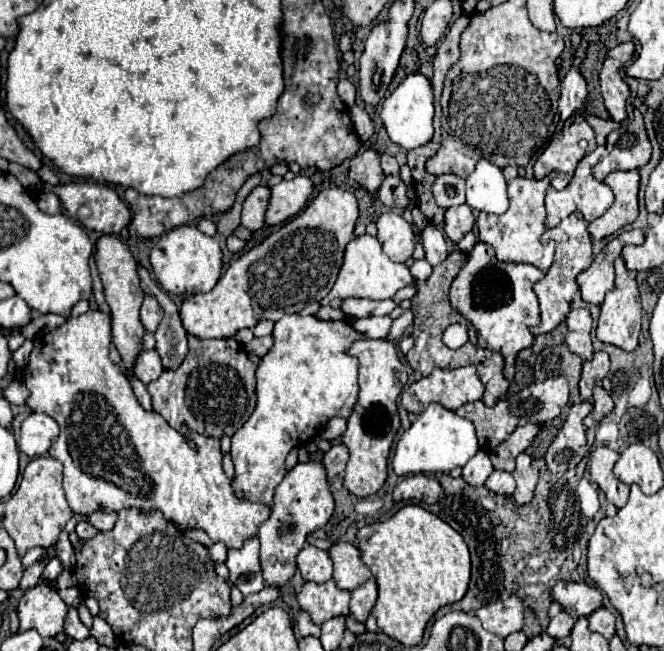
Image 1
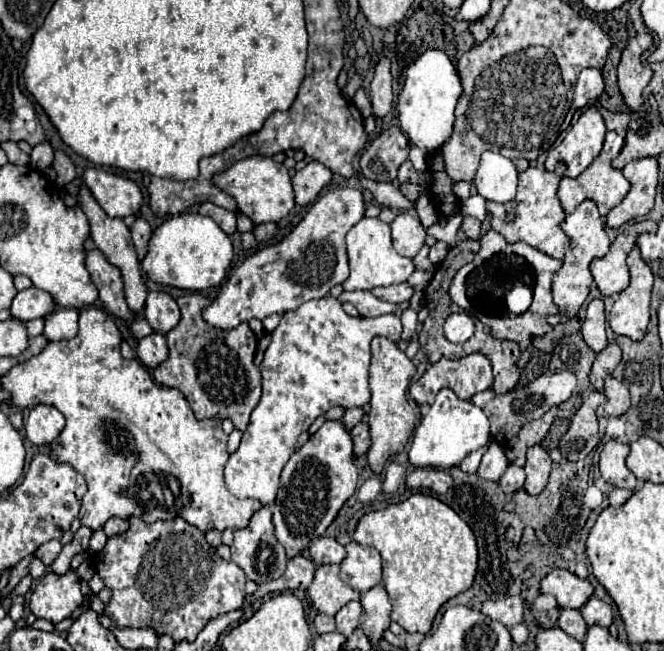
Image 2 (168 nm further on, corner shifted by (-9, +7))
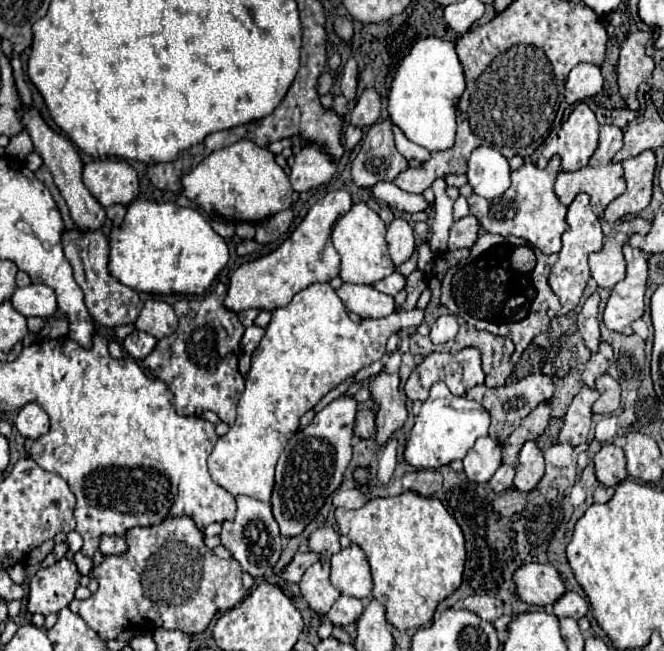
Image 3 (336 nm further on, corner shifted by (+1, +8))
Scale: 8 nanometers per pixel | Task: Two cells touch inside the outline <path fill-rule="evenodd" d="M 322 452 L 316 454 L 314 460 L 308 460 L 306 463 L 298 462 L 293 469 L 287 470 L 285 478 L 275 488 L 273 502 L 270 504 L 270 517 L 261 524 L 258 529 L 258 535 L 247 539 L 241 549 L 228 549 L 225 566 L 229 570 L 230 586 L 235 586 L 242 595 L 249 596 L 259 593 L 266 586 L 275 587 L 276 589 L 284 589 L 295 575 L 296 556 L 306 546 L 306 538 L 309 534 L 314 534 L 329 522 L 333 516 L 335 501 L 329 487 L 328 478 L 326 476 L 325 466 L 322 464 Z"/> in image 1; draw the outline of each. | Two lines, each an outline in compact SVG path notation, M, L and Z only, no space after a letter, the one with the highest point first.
M322 452L314 460L298 462L293 469L287 470L285 478L275 488L273 502L270 504L270 517L261 524L256 536L260 541L260 566L265 586L284 589L295 575L296 556L306 546L306 538L329 522L333 516L335 501L329 487Z
M257 537L247 539L241 549L228 549L225 566L229 570L230 586L235 586L242 595L249 596L265 588L264 577L260 566L260 541Z

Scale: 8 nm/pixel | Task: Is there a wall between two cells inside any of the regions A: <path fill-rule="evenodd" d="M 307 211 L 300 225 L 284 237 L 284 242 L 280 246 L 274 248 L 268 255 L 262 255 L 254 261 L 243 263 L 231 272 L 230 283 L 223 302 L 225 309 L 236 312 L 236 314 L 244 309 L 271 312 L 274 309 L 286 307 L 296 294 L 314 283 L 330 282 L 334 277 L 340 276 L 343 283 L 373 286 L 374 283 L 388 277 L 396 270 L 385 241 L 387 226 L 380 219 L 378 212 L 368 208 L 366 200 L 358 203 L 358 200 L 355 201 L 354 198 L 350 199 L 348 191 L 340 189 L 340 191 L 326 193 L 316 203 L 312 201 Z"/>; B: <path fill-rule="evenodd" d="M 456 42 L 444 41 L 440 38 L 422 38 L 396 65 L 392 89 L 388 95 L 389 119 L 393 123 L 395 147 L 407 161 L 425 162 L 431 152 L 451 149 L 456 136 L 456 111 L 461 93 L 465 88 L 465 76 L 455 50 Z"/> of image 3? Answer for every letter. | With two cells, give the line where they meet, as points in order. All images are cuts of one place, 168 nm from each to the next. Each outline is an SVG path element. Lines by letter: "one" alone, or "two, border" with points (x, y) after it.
A: two, border (354, 200), (350, 208), (331, 229), (329, 242), (340, 259), (339, 275)
B: two, border (393, 126), (395, 125), (406, 137), (430, 152)

